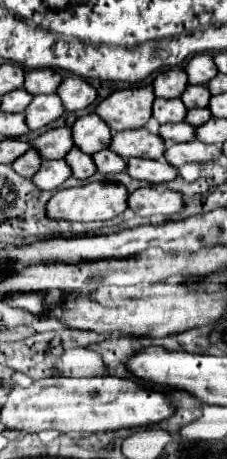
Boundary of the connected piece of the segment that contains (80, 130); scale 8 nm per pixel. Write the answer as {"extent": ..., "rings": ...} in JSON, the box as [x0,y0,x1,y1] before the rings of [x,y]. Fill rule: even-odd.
{"extent":[70,113,112,155],"rings":[[[96,113],[78,117],[70,125],[70,131],[72,131],[74,145],[78,149],[82,149],[86,155],[94,155],[94,153],[106,149],[110,145],[110,137],[112,137],[110,127]]]}

